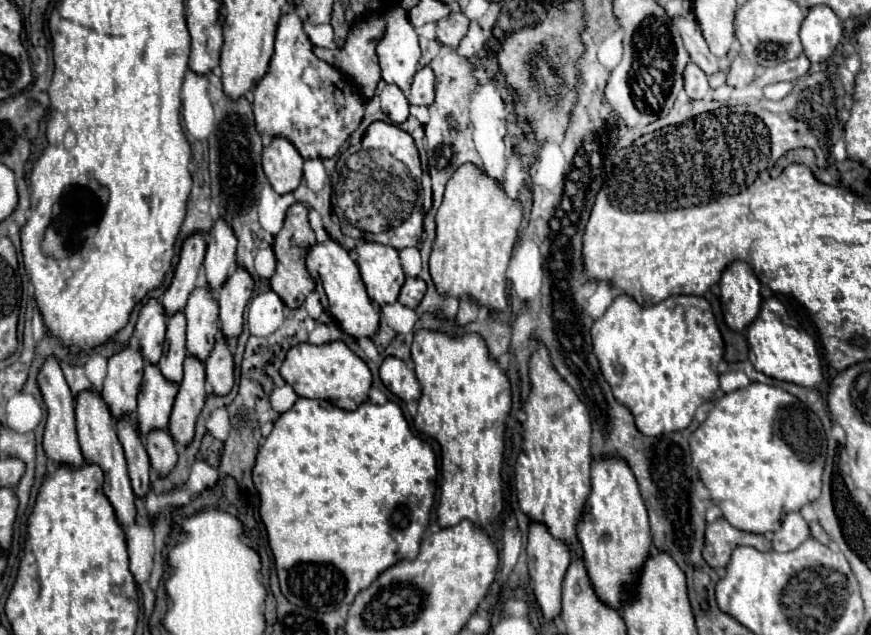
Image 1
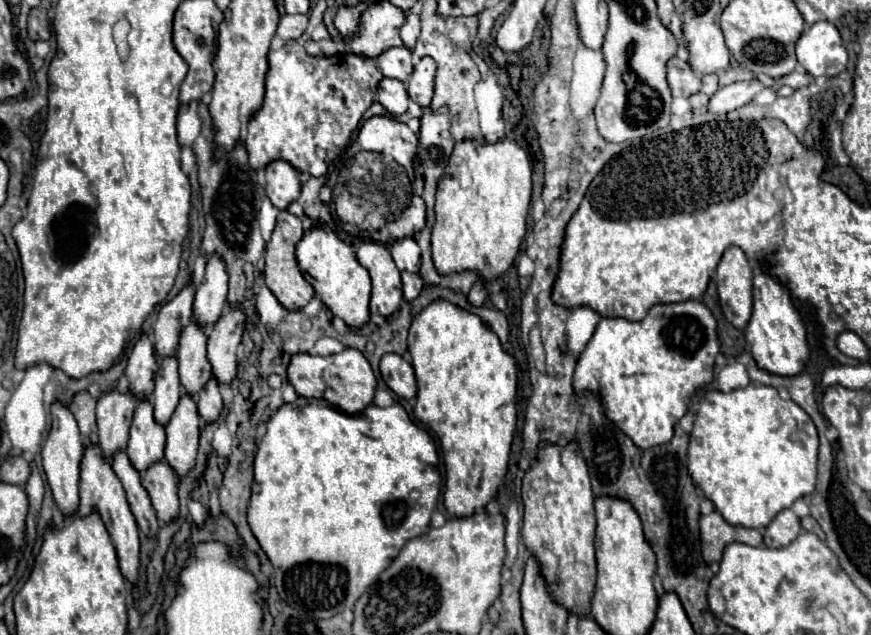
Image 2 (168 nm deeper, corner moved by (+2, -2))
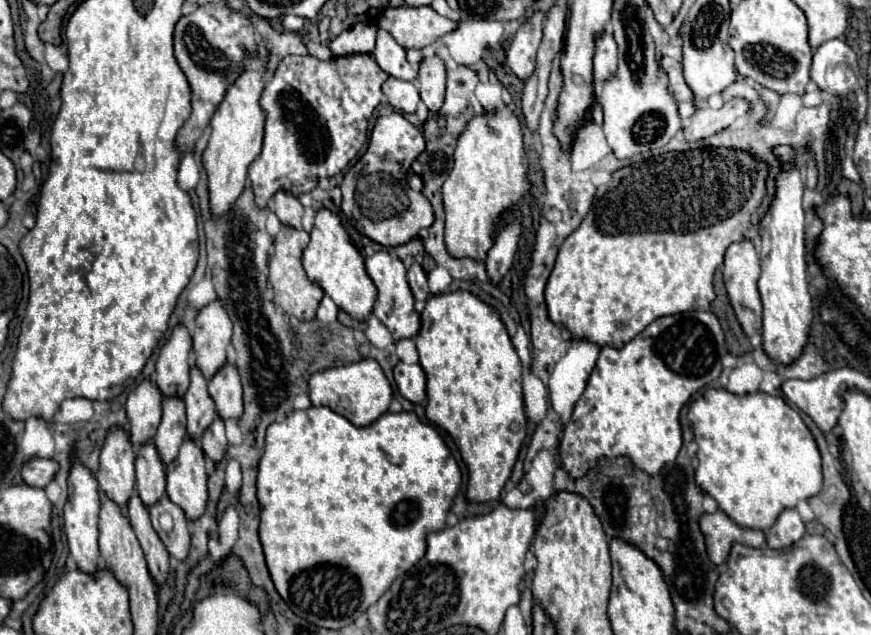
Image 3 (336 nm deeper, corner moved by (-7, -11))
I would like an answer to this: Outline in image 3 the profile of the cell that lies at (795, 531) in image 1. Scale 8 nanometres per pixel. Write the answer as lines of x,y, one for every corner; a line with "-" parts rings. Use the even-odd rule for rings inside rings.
785,509
775,525
767,531
767,547
771,549
785,549
793,545
793,541
799,541
805,535
805,525
795,509

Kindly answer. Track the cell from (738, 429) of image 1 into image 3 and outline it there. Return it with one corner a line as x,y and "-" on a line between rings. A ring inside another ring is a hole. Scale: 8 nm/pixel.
707,389
689,405
687,419
697,443
699,465
695,469
695,481
719,503
721,511
737,521
737,525
767,531
781,509
791,509
797,505
797,501
809,499
821,491
821,455
815,439
799,413
781,397
773,397
763,391
735,395
727,389

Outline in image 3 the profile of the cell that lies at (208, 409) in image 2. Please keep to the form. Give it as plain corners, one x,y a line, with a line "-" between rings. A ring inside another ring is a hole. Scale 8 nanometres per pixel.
219,417
205,431
205,435
201,439
201,449
203,449
205,457
211,459
213,463
223,461
223,457
227,453
227,437
225,437
225,425
223,425
223,421

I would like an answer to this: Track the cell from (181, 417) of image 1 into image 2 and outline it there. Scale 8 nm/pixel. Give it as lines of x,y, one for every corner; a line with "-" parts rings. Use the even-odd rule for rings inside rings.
182,394
178,408
166,424
166,450
164,460
174,468
178,476
184,476
196,460
200,436
200,414
196,400
190,394

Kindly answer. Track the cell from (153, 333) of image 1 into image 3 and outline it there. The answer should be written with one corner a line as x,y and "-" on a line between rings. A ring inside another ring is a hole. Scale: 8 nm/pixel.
145,379
127,399
127,419
129,419
129,439
133,445
151,443
161,421
161,393

